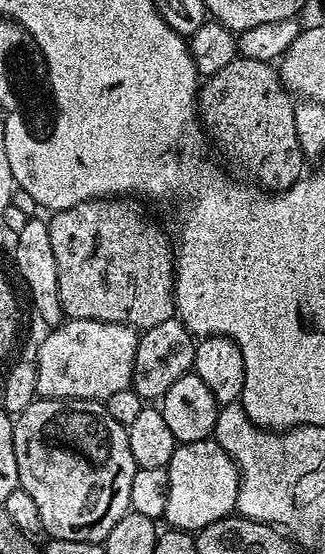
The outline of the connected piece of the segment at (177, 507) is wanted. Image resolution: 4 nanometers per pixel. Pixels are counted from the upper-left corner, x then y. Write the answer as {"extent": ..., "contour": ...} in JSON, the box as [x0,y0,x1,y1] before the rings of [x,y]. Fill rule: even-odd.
{"extent":[165,439,239,531],"contour":[[[214,439],[176,444],[173,459],[169,459],[166,470],[169,475],[169,503],[165,521],[170,528],[198,531],[235,513],[239,468]]]}

